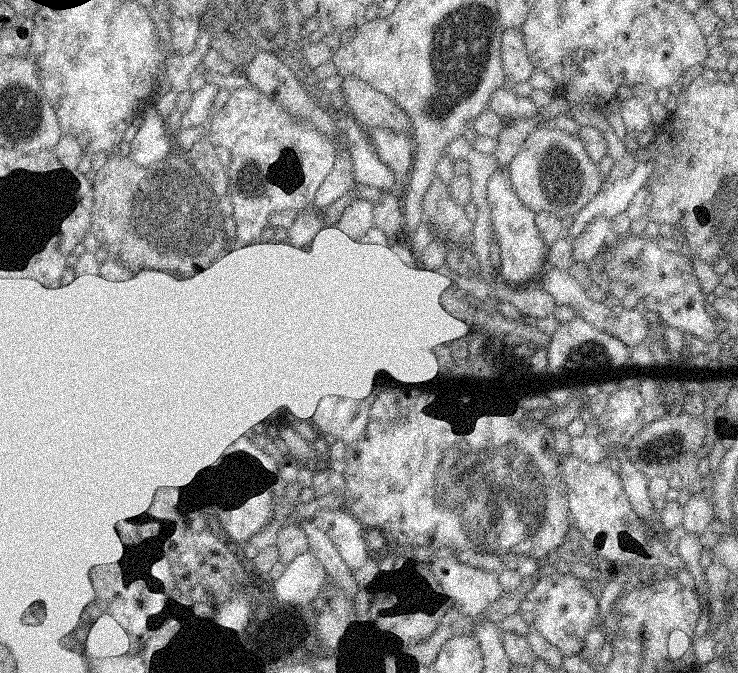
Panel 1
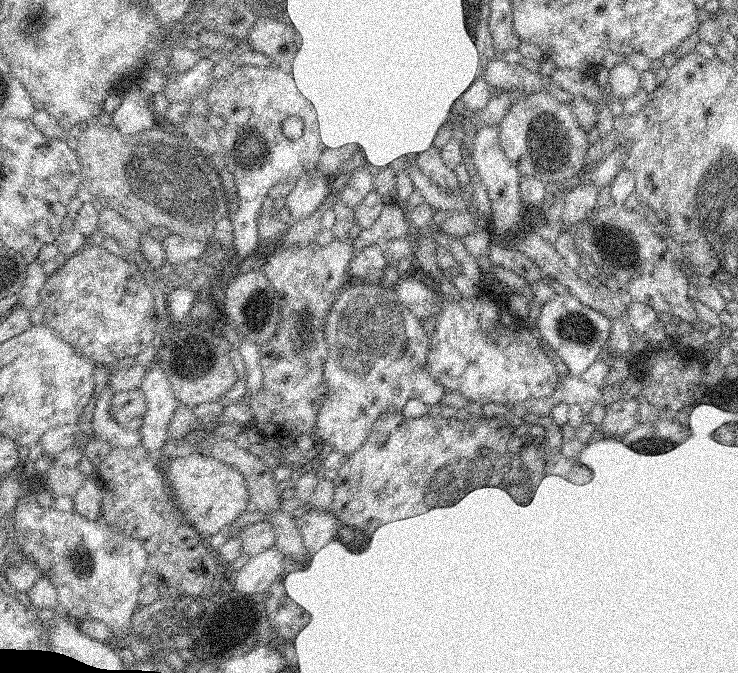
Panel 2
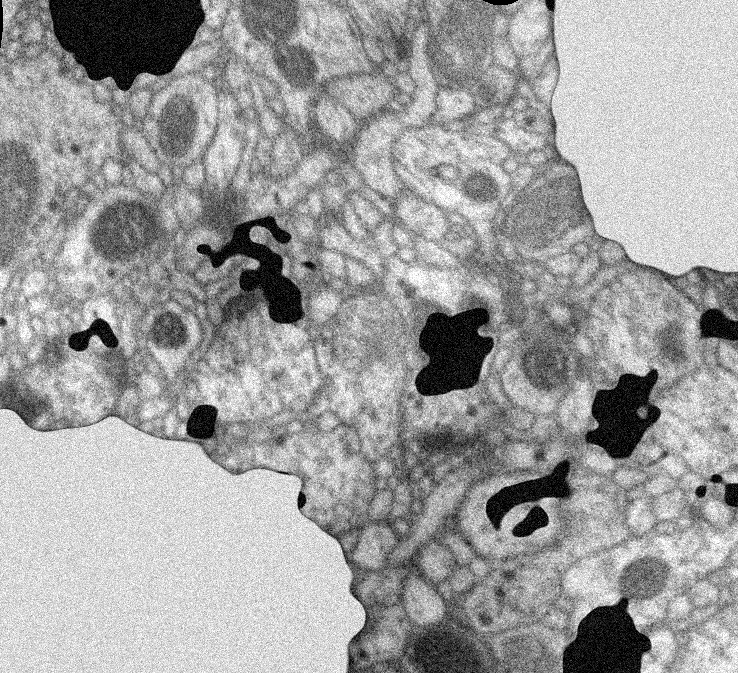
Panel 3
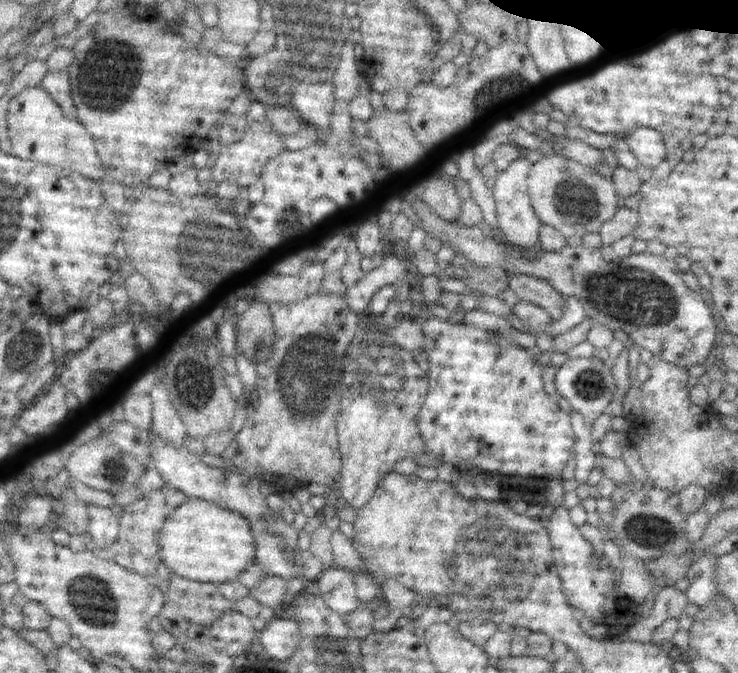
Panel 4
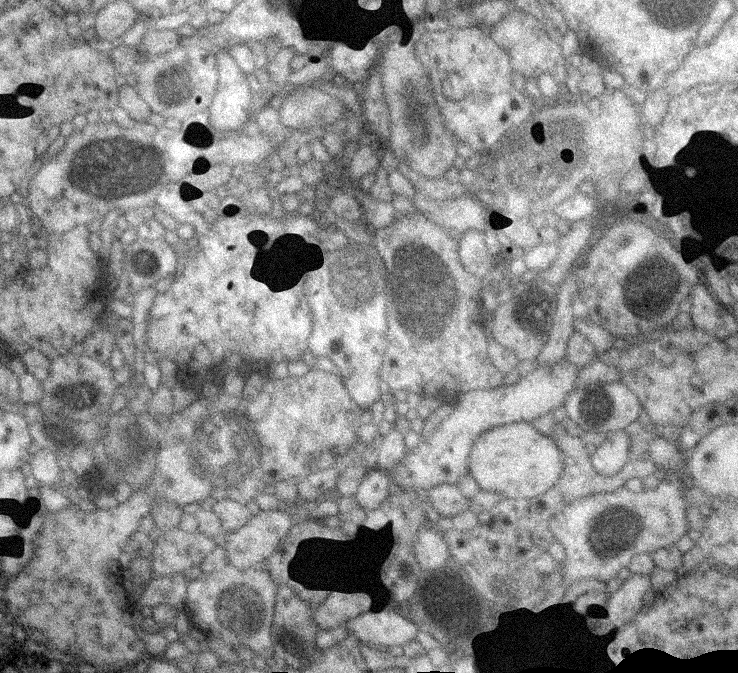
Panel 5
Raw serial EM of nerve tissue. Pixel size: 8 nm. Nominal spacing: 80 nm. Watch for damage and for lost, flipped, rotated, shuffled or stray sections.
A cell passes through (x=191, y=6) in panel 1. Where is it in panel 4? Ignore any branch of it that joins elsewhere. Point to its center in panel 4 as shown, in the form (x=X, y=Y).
(x=239, y=15)

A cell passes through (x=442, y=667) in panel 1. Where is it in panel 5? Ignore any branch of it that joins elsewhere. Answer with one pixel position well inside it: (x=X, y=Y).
(x=232, y=605)

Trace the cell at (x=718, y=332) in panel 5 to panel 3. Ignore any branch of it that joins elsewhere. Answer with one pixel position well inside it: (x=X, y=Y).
(x=728, y=356)

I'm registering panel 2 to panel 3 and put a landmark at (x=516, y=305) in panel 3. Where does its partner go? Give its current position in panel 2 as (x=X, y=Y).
(x=223, y=297)

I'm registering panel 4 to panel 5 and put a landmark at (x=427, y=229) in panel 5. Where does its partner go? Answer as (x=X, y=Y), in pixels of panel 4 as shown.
(x=308, y=311)

